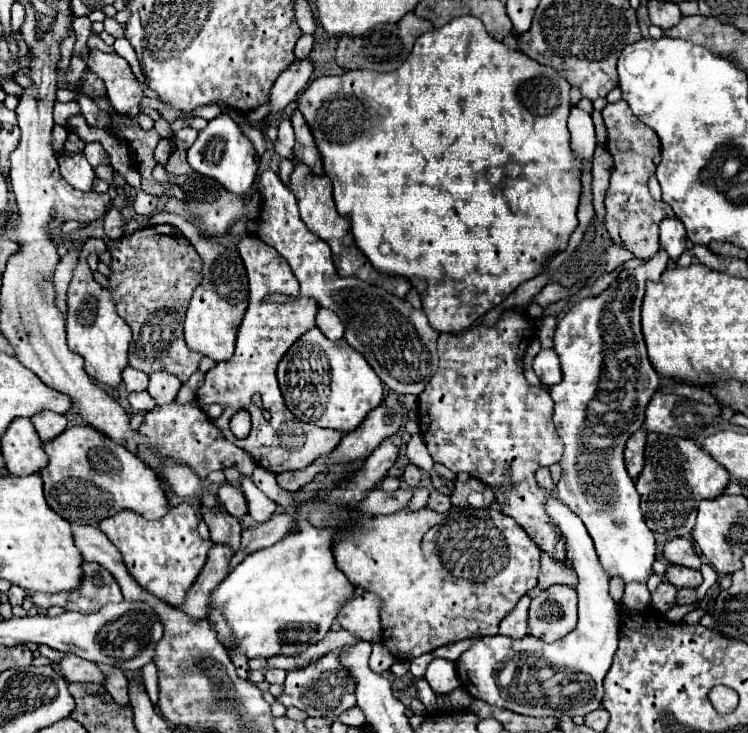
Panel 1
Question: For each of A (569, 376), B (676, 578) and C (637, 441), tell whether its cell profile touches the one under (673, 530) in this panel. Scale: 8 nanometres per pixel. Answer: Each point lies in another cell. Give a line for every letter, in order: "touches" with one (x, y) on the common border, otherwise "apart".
A: touches (641, 509)
B: apart
C: touches (643, 456)

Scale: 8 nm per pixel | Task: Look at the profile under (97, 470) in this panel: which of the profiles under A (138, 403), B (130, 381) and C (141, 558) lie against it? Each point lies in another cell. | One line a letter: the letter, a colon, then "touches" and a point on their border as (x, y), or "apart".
A: apart
B: apart
C: touches (135, 512)

